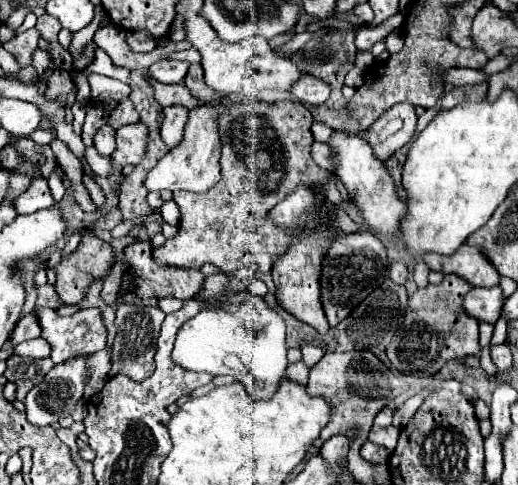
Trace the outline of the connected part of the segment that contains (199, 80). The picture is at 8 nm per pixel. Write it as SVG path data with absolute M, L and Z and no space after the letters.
M190 64L190 70L188 70L186 78L184 78L184 84L202 102L210 102L210 100L216 100L218 98L218 94L206 86L204 72L202 72L202 66L200 64Z

